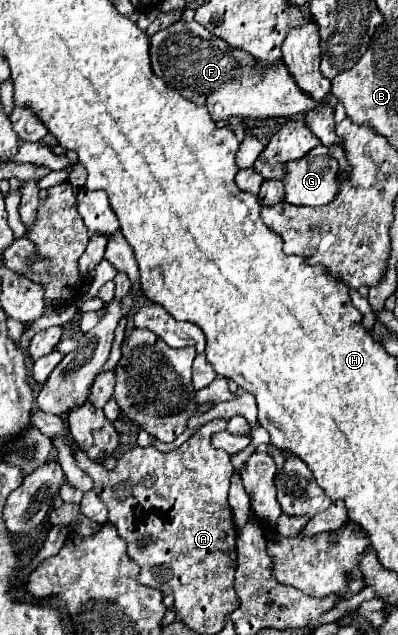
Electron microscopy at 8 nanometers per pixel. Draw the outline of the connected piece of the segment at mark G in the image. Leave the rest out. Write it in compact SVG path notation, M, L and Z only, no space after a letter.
M325 146L309 150L299 162L285 164L285 202L299 206L323 206L337 194L339 164Z

